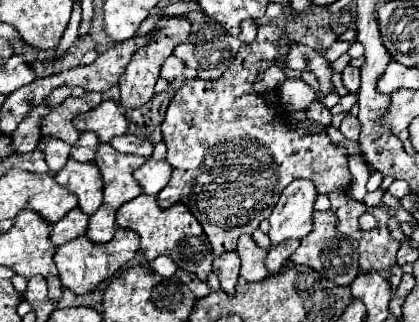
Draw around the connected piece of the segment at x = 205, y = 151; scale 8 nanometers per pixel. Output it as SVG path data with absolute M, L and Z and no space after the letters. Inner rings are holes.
M272 23L260 25L256 39L240 47L234 63L218 79L190 79L174 93L162 123L172 177L158 193L156 201L162 209L178 201L184 203L202 225L218 257L226 251L234 251L240 235L252 235L260 221L270 217L274 203L278 203L288 183L296 177L310 179L318 193L330 197L330 209L337 217L338 231L358 241L360 269L374 269L388 279L400 243L390 235L387 211L350 199L348 189L352 175L348 171L348 151L334 145L324 131L310 133L290 127L286 123L286 112L278 105L272 106L252 87L260 69L266 71L276 65L284 71L288 67L288 51L282 53L278 49L278 41L284 37L284 27ZM366 210L380 223L372 231L362 231L358 225L358 217Z

